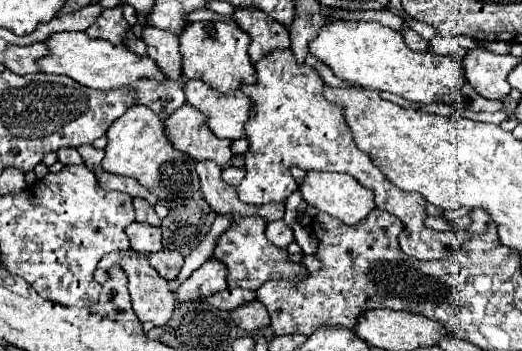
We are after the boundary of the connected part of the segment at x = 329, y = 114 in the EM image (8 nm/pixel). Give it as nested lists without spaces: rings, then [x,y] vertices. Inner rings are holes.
[[[290,48],[286,50],[272,50],[266,58],[262,58],[262,62],[256,64],[256,84],[250,86],[242,86],[242,92],[250,96],[254,110],[250,116],[250,122],[246,124],[246,138],[250,140],[250,148],[244,154],[246,158],[246,178],[240,182],[238,186],[238,196],[242,202],[246,204],[268,204],[268,202],[278,202],[278,200],[286,200],[292,192],[298,189],[298,185],[290,168],[298,166],[302,170],[310,171],[329,171],[350,174],[366,188],[370,188],[374,192],[374,200],[376,200],[376,208],[378,210],[386,210],[394,216],[398,216],[404,224],[404,230],[400,232],[398,240],[400,240],[400,248],[404,254],[416,258],[416,260],[440,260],[450,256],[450,252],[454,252],[458,246],[462,246],[466,232],[436,232],[424,226],[424,218],[426,218],[426,200],[422,198],[422,194],[414,194],[414,192],[406,192],[400,190],[398,186],[394,186],[382,172],[378,166],[372,164],[370,156],[362,150],[358,150],[358,146],[352,140],[348,122],[344,118],[344,110],[338,104],[332,104],[324,98],[324,80],[320,78],[320,74],[306,66],[306,64],[298,64],[294,58],[294,52]]]

